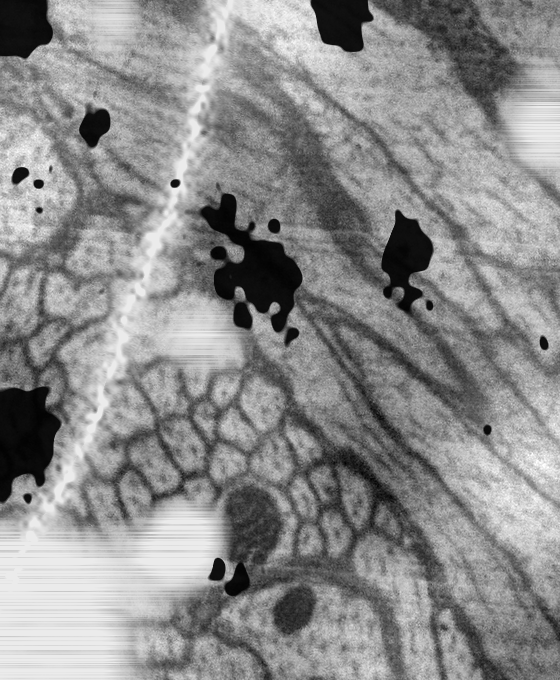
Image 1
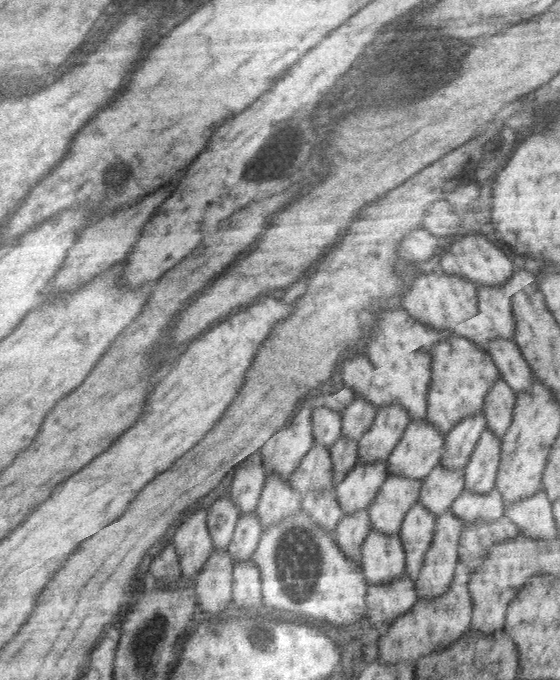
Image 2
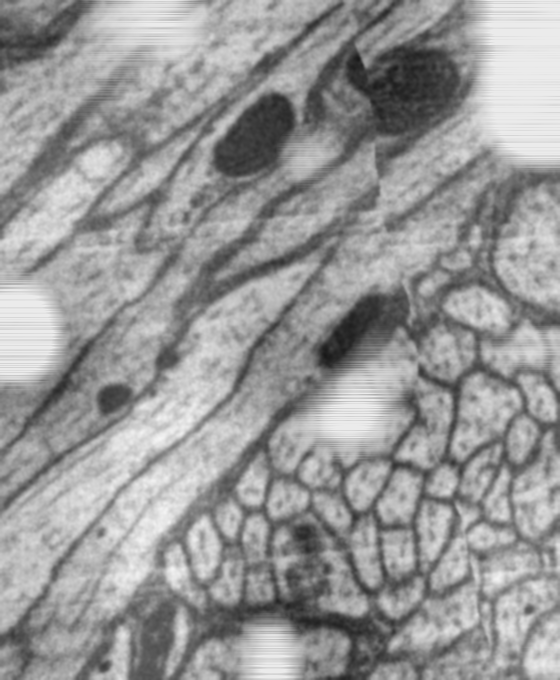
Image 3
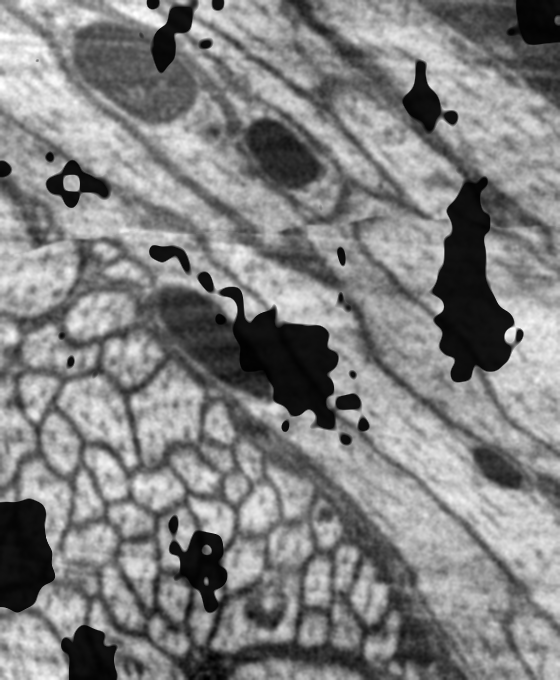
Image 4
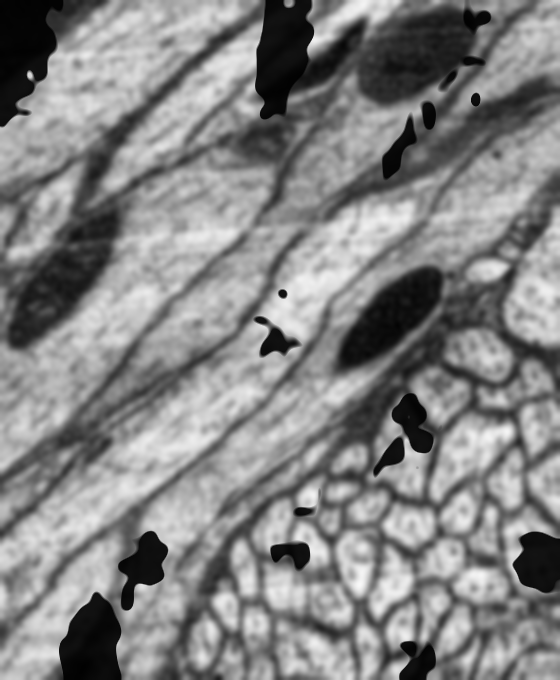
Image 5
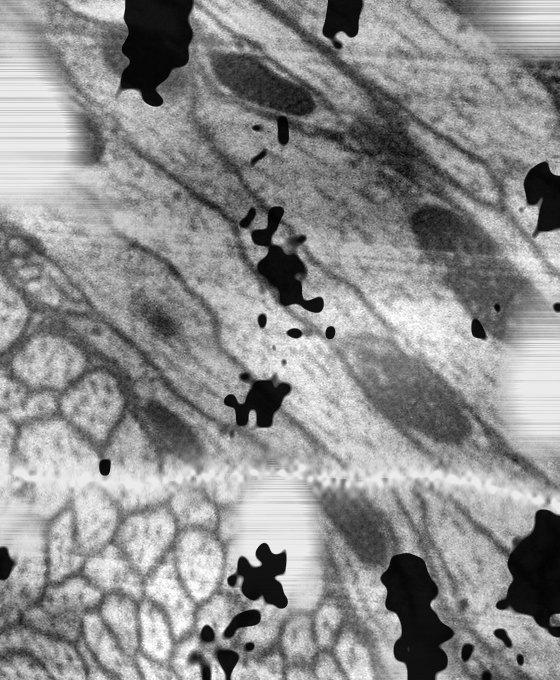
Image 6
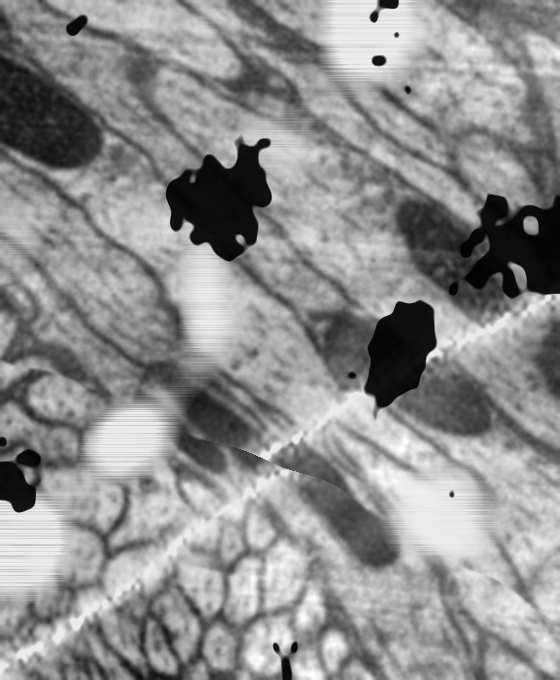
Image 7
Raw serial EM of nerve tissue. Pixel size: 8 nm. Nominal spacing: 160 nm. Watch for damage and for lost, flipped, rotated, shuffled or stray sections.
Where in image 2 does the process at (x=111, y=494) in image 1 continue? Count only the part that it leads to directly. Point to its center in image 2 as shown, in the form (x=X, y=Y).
(x=440, y=565)

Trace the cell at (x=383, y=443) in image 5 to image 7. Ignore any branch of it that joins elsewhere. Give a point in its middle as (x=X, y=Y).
(x=154, y=500)

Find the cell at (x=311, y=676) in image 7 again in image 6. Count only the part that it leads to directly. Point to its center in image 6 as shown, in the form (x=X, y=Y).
(x=298, y=644)

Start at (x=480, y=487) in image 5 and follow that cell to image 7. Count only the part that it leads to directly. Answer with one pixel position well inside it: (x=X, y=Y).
(x=81, y=552)

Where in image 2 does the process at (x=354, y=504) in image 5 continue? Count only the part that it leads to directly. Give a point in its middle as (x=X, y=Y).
(x=388, y=424)

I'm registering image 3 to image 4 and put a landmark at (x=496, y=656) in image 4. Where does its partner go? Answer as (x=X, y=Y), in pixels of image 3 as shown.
(x=80, y=639)

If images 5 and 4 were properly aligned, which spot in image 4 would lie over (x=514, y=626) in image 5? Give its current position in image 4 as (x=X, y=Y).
(x=54, y=612)

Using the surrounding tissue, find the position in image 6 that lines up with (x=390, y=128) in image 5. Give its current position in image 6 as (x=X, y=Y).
(x=168, y=140)

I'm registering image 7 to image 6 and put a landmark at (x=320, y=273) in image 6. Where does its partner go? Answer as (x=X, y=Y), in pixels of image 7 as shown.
(x=312, y=272)

